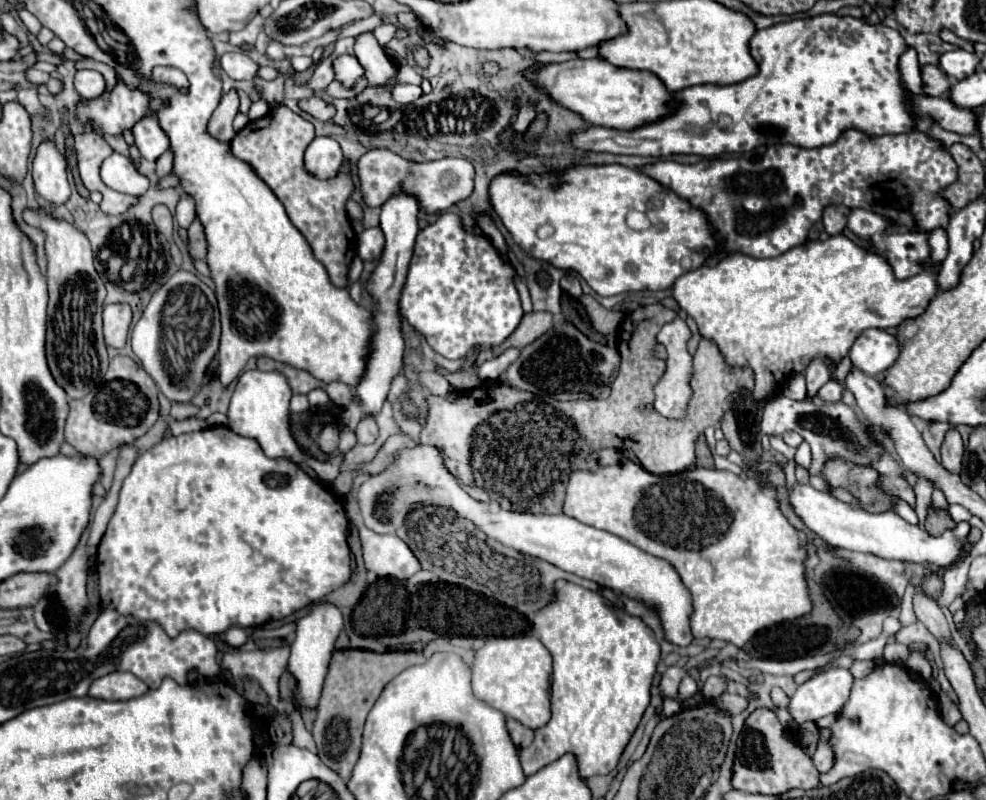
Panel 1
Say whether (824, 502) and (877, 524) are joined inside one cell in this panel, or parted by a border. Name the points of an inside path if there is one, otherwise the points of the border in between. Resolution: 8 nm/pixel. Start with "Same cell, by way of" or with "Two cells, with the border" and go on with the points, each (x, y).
Same cell, by way of (848, 520)

